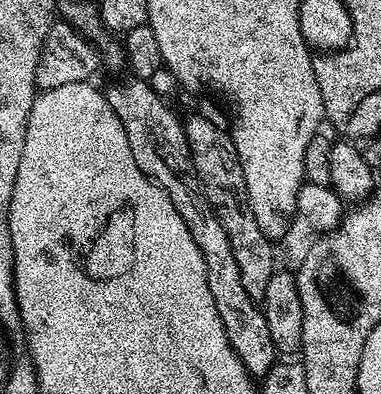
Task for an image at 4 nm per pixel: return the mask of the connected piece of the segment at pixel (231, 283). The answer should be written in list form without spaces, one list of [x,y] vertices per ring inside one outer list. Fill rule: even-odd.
[[[126,80],[105,89],[105,96],[109,107],[117,111],[117,119],[121,119],[125,135],[129,135],[129,151],[133,151],[133,159],[137,159],[137,167],[141,167],[150,181],[156,181],[167,192],[169,199],[173,199],[173,207],[177,207],[177,215],[185,219],[185,227],[189,227],[189,235],[193,235],[193,243],[197,243],[197,251],[201,251],[201,259],[205,259],[209,293],[213,295],[222,326],[225,327],[236,355],[241,358],[250,375],[266,376],[277,359],[268,321],[258,302],[242,286],[241,273],[237,258],[233,255],[233,246],[229,244],[229,235],[225,235],[221,219],[217,219],[213,207],[208,203],[207,194],[204,193],[193,167],[183,121],[173,110],[167,109],[168,102],[156,95],[148,82]]]

